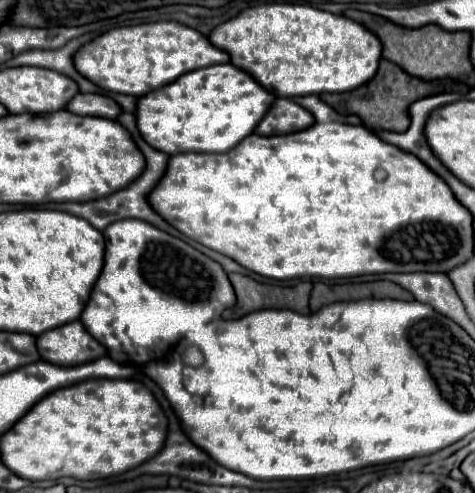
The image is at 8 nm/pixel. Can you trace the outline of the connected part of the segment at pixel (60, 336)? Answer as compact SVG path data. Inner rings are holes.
M80 321L66 323L52 331L38 335L38 351L44 361L56 365L80 365L106 355L104 345L100 345Z

